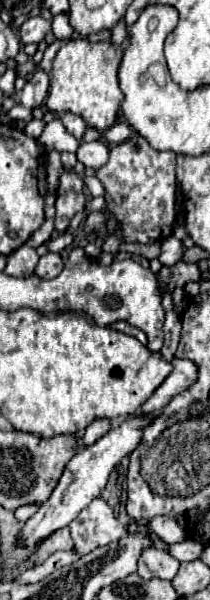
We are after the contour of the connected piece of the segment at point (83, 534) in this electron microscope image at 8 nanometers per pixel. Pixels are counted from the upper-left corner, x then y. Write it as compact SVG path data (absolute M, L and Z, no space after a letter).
M93 499L77 517L71 521L73 551L85 555L97 547L119 541L127 535L127 527L117 521L113 509L103 499Z

